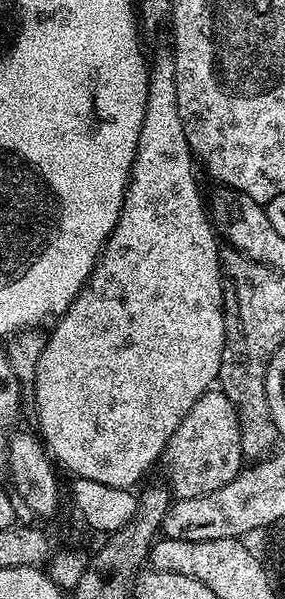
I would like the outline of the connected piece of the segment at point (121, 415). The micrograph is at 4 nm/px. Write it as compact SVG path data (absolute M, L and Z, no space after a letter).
M165 51L159 54L153 61L151 61L151 68L149 70L149 90L147 91L147 103L145 104L145 114L143 115L143 127L139 131L139 143L137 144L137 154L135 155L135 163L131 167L131 175L129 176L129 186L125 192L125 202L121 208L119 215L119 223L115 227L115 231L110 235L108 241L105 243L105 248L101 250L101 256L97 259L97 265L93 268L93 274L89 277L89 282L81 288L81 293L71 303L71 307L61 318L56 320L52 326L53 334L50 332L45 339L45 346L43 347L43 355L39 355L39 363L37 364L37 379L35 382L35 390L37 389L37 421L41 424L39 436L45 442L45 448L49 450L52 460L58 466L61 465L67 472L73 473L74 478L82 477L83 479L95 479L99 483L107 483L107 487L119 487L120 489L132 490L133 485L140 486L146 480L145 472L154 464L155 466L160 462L161 453L167 447L167 443L171 439L171 435L175 431L175 427L179 427L179 423L183 423L183 419L187 415L187 411L191 411L191 407L195 407L195 403L203 396L207 390L214 388L215 382L221 376L221 363L226 360L227 353L225 353L225 301L221 298L221 281L223 282L223 270L221 267L221 249L219 248L219 234L213 228L213 222L207 212L206 202L201 201L201 193L197 190L197 177L193 174L193 165L195 169L195 158L192 151L189 150L187 143L187 135L185 128L181 122L179 115L179 107L177 106L177 88L175 87L175 59L172 52Z

